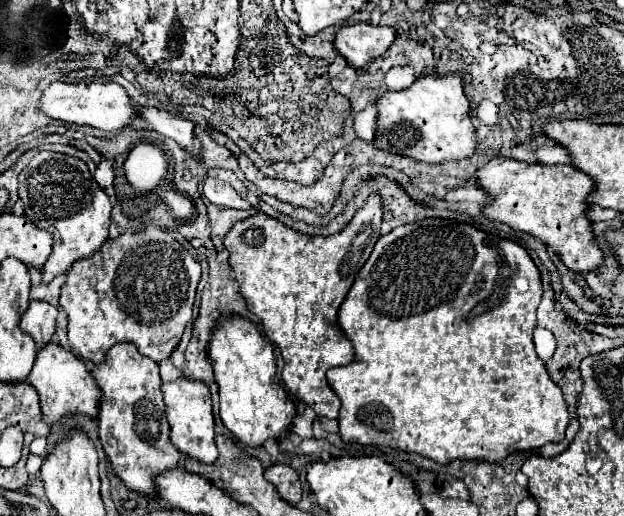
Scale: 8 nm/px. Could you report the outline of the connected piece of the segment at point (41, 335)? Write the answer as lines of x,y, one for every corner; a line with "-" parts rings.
32,299
20,319
20,329
32,335
36,345
42,347
42,343
46,345
56,331
56,315
58,315
58,309
54,305

